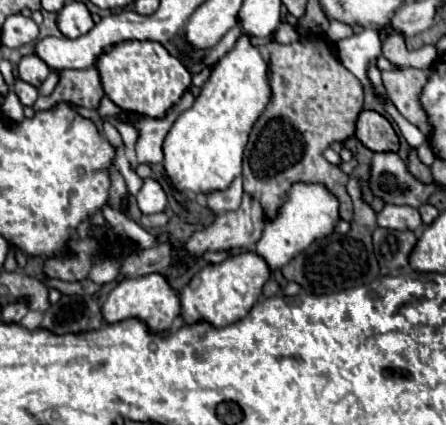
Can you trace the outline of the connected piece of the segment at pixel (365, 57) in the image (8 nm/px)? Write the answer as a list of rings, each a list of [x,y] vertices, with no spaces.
[[[364,29],[348,39],[336,41],[334,53],[336,53],[338,61],[360,79],[364,89],[372,91],[372,85],[370,85],[368,75],[366,75],[366,67],[370,63],[374,63],[376,57],[382,53],[382,43],[378,39],[378,33]]]

